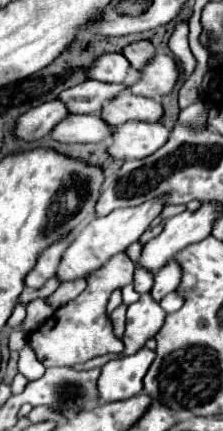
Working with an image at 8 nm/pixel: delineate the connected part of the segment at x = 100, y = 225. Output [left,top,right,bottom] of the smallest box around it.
[57,199,163,283]

